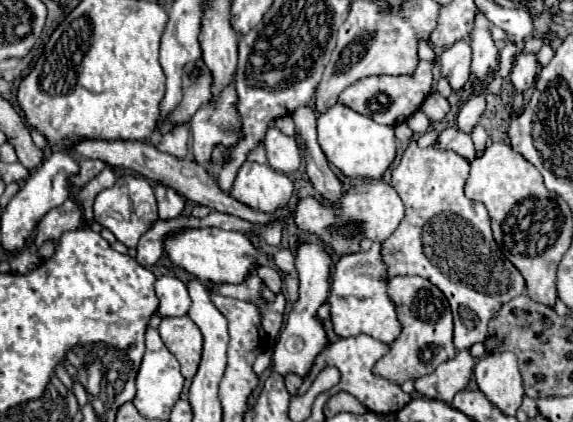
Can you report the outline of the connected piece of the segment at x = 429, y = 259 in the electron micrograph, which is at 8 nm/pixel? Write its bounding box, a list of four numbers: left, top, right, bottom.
[381,141,525,349]

